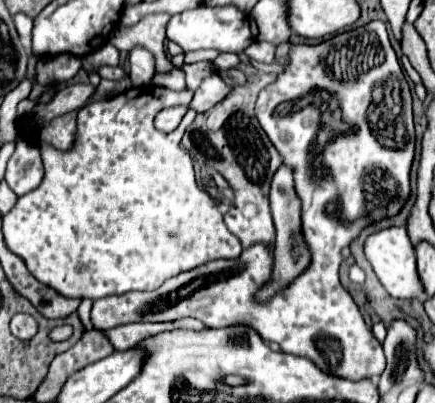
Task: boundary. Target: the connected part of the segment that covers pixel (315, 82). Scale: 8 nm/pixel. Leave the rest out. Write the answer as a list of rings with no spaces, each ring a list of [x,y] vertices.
[[[373,20],[363,28],[337,34],[317,46],[295,44],[291,66],[287,66],[273,84],[261,90],[255,116],[269,140],[275,142],[283,162],[293,168],[295,190],[303,202],[303,238],[311,250],[311,266],[297,276],[287,290],[261,306],[255,302],[255,294],[271,276],[273,254],[263,244],[251,246],[245,248],[237,260],[205,262],[203,266],[165,280],[165,284],[153,292],[125,292],[99,298],[93,302],[91,322],[97,330],[109,330],[131,322],[173,322],[179,318],[197,318],[211,328],[247,324],[255,328],[261,338],[277,342],[283,352],[309,358],[325,374],[351,378],[353,382],[357,382],[357,378],[379,376],[385,370],[383,346],[373,336],[351,294],[341,286],[339,268],[343,262],[342,249],[371,224],[397,216],[411,194],[409,174],[415,158],[413,98],[385,24]]]

